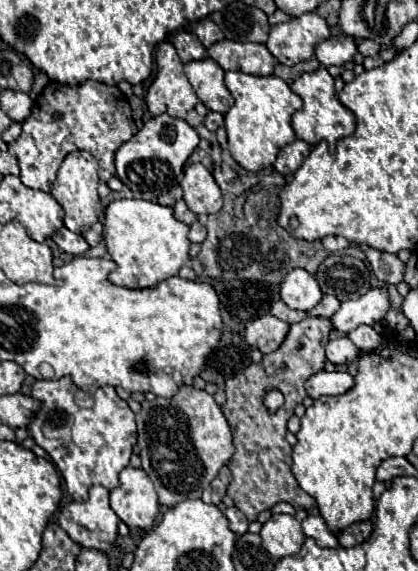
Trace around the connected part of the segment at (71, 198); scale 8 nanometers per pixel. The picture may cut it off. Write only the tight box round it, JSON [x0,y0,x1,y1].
[51,151,103,233]

